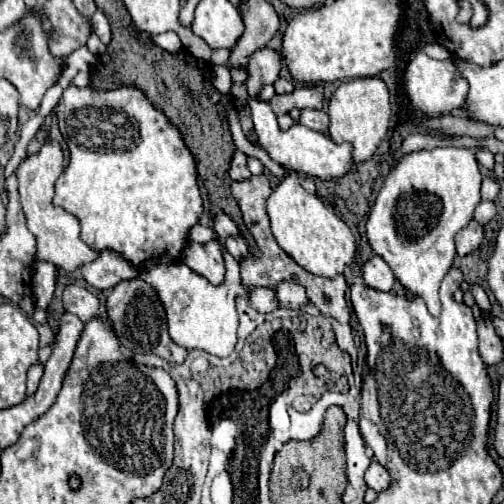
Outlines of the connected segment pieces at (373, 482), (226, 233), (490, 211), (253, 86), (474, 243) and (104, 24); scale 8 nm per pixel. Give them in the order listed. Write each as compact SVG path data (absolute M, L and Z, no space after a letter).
M372 461L372 465L368 467L368 471L364 475L364 481L366 481L366 485L370 489L374 489L374 491L380 493L380 491L384 491L390 485L390 475L388 475L388 471L380 463Z
M220 213L214 217L214 231L220 239L228 239L228 237L240 237L240 229L234 223L232 217L228 217L226 213Z
M482 201L476 211L474 211L474 219L480 223L480 225L486 225L492 217L496 215L496 207L492 201Z
M260 47L258 51L254 51L248 59L248 79L246 79L246 87L248 87L248 95L252 99L258 97L260 87L264 83L274 83L280 75L280 67L282 67L282 57L280 51L270 49L270 47Z
M472 219L472 221L468 223L468 227L464 227L464 229L456 235L456 253L458 253L460 257L472 253L474 249L480 247L482 239L484 239L482 227Z
M96 11L96 13L92 15L90 23L92 23L92 31L100 37L100 41L108 45L108 43L110 43L110 23L108 23L108 19L104 17L104 13L102 13L102 11Z

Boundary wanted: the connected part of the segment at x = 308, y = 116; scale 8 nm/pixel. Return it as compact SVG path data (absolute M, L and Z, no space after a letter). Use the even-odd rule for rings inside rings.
M304 109L300 115L300 123L306 125L312 131L318 133L328 133L328 113L326 111L314 111L314 109Z

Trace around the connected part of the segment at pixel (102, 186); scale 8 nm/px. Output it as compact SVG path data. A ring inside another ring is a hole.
M70 85L56 113L60 131L70 147L70 163L56 181L54 205L66 209L80 221L82 241L94 251L110 249L122 255L138 271L150 271L156 265L168 267L182 261L188 231L202 217L202 195L198 189L196 161L172 121L134 85L122 85L112 91Z

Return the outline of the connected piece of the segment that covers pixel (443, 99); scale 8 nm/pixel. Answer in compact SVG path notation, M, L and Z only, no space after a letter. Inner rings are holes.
M419 49L413 53L408 63L406 77L404 77L404 89L406 89L406 95L412 103L412 107L424 111L426 115L436 117L436 115L442 115L446 111L452 111L452 109L458 109L464 105L464 99L468 93L468 83L464 79L456 79L454 65L450 59L438 61L438 59L428 57Z

